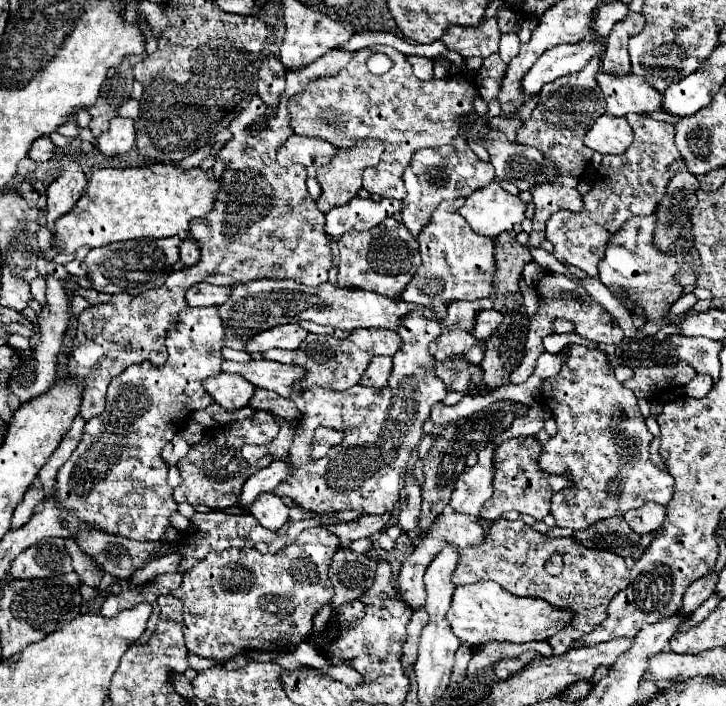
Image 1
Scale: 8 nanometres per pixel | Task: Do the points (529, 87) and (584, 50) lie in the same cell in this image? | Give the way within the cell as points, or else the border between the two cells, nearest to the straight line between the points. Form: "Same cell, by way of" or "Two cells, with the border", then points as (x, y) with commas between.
Same cell, by way of (532, 82), (548, 75), (574, 60)

